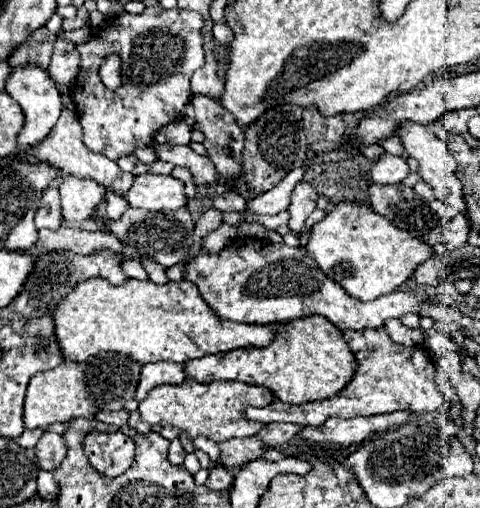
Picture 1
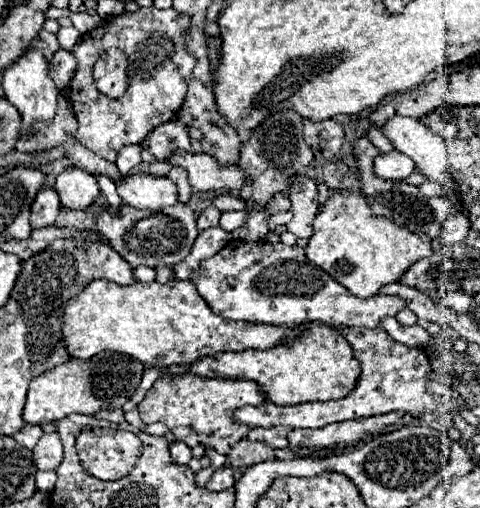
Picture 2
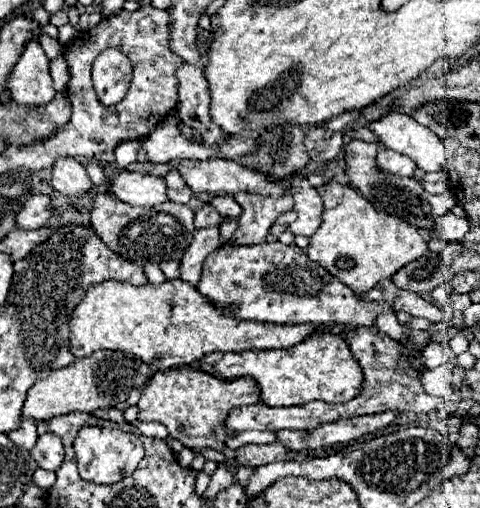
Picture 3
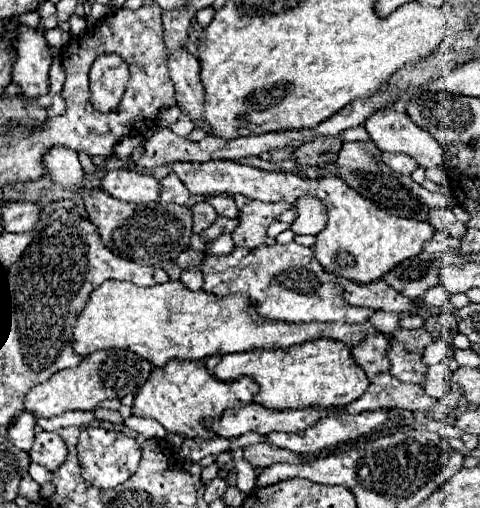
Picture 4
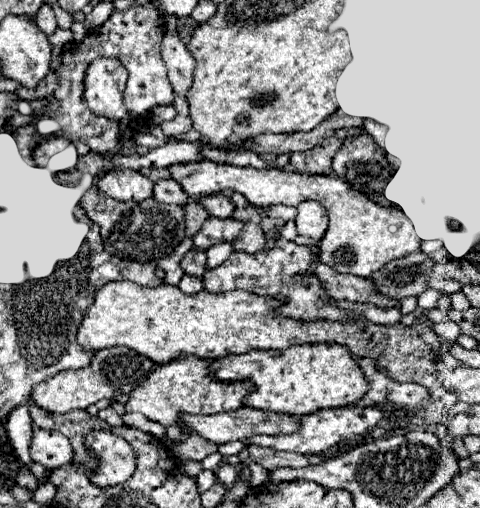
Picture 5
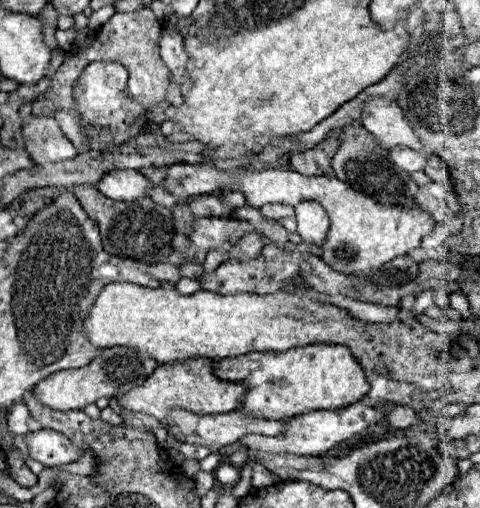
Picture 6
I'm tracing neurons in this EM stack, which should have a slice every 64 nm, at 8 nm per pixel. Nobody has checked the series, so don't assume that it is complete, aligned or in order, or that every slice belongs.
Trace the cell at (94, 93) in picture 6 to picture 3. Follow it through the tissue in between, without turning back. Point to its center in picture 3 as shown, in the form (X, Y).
(112, 72)

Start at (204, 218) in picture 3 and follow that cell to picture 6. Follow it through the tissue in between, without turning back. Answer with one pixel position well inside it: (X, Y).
(185, 218)

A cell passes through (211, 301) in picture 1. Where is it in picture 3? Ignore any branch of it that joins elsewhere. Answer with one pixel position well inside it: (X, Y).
(272, 283)

